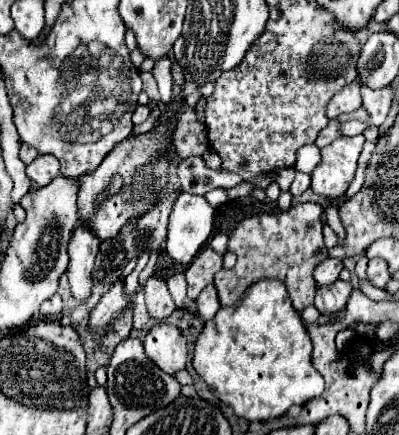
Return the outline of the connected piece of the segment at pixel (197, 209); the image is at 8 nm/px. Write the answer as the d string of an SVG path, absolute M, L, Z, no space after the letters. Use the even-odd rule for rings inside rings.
M182 192L172 208L168 234L166 234L166 254L178 264L190 264L198 250L210 240L214 222L214 208L204 196L194 196Z

